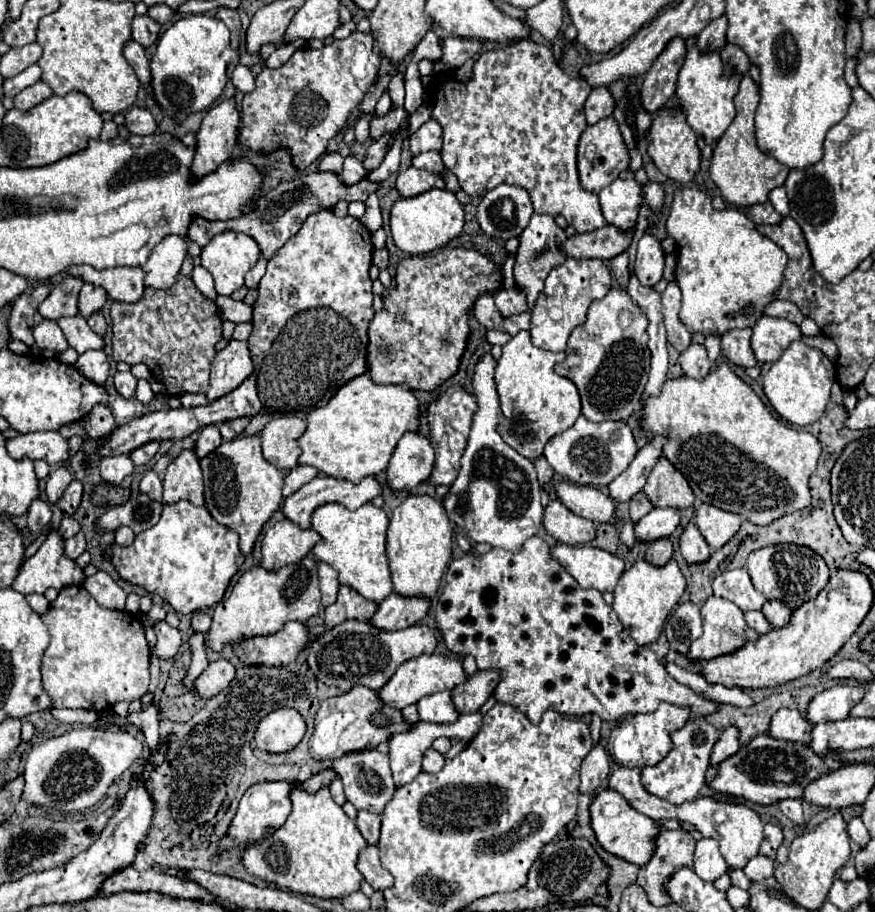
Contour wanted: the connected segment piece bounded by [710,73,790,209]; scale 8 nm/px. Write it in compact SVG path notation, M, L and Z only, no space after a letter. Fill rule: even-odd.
M746 73L744 79L740 81L740 91L734 97L736 119L716 143L712 165L710 165L710 177L718 185L722 197L738 209L748 209L754 203L766 203L770 197L770 191L776 187L782 187L790 171L786 165L776 161L772 155L760 151L760 147L756 145L754 113L756 113L758 101L760 101L758 87L752 83L750 75Z

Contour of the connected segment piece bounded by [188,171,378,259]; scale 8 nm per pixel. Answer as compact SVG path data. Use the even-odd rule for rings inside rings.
M326 171L326 173L310 173L310 175L300 175L298 179L292 179L288 183L280 183L276 189L272 189L270 193L258 197L256 201L256 209L250 211L250 209L242 209L244 215L238 217L238 219L232 219L232 221L206 221L206 219L200 219L196 217L190 225L190 231L188 231L188 239L196 241L200 247L204 247L206 243L210 243L210 239L222 231L240 231L240 233L246 233L250 237L256 239L256 243L260 245L260 251L266 259L272 259L276 255L276 251L292 237L298 233L298 229L302 227L304 219L312 213L318 213L326 207L332 207L336 205L340 199L346 199L348 203L350 201L362 201L366 203L366 197L368 193L376 191L378 185L376 183L370 183L368 179L352 185L352 187L346 187L340 183L340 177Z

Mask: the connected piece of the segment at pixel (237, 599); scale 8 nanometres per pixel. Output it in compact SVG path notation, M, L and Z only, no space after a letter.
M306 555L302 561L286 565L278 571L266 571L254 567L246 571L234 585L228 599L222 599L216 605L212 617L212 629L208 631L208 643L214 651L220 651L222 645L240 641L242 637L270 635L284 627L288 621L306 623L320 609L320 587L318 587L318 563L312 555Z

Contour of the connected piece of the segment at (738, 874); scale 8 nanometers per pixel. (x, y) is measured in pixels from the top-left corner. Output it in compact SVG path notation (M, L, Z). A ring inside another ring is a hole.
M732 869L728 873L730 873L730 879L732 879L732 885L736 885L740 889L748 889L752 885L752 881L742 873L742 869Z

